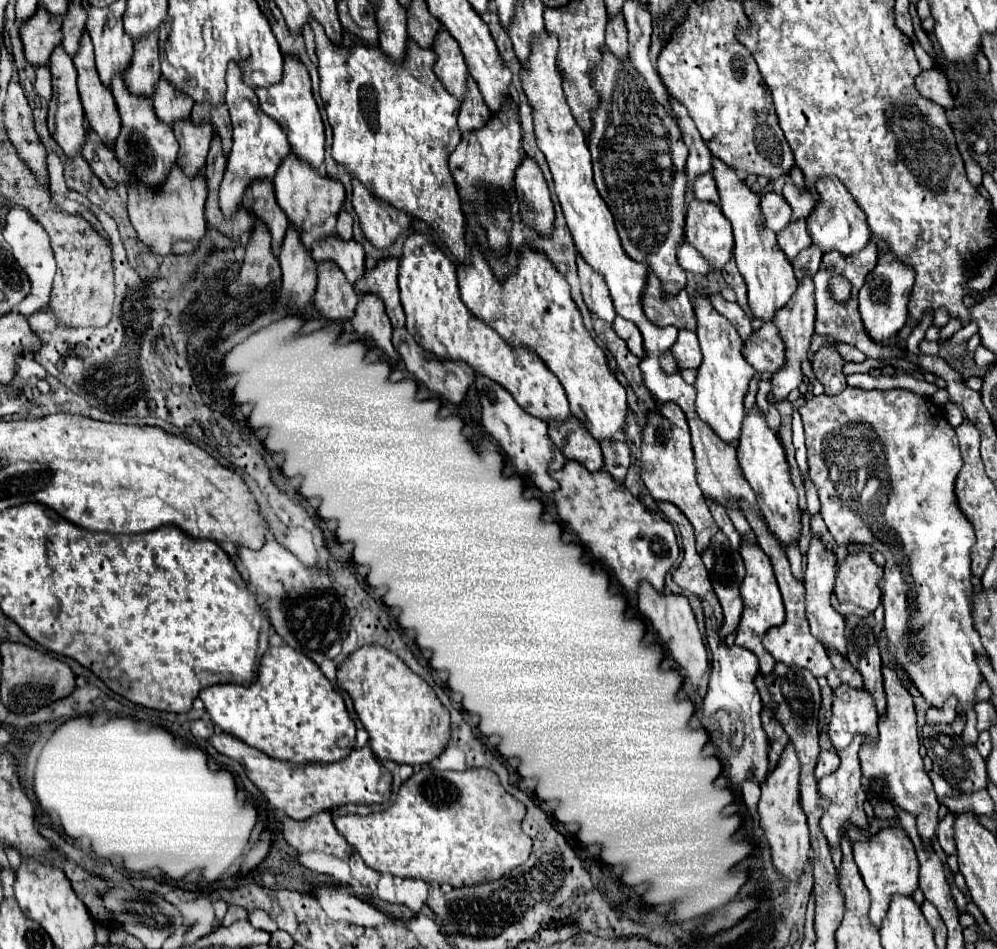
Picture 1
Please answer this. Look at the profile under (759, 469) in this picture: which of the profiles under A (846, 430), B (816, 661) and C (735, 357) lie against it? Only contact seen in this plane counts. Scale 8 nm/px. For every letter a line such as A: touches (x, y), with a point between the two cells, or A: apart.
A: apart
B: touches (773, 535)
C: touches (740, 426)

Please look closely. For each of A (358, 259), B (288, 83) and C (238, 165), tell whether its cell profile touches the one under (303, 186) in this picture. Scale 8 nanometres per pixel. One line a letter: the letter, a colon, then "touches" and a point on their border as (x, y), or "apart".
A: touches (320, 240)
B: touches (305, 163)
C: touches (280, 165)

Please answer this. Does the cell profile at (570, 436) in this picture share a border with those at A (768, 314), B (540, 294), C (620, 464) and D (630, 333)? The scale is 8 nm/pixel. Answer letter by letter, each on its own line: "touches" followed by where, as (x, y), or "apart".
A: apart
B: touches (586, 429)
C: touches (602, 455)
D: apart

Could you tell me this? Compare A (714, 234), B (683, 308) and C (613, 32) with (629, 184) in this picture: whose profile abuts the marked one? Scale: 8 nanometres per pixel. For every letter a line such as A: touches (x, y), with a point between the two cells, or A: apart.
A: touches (684, 222)
B: touches (662, 286)
C: touches (615, 55)

